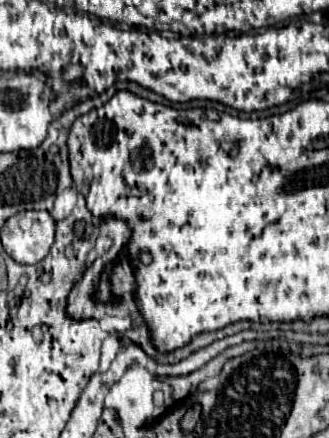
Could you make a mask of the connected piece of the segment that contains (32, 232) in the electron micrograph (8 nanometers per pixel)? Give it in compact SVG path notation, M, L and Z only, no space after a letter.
M20 211L2 227L4 251L16 263L34 265L48 255L54 229L56 221L48 211Z

